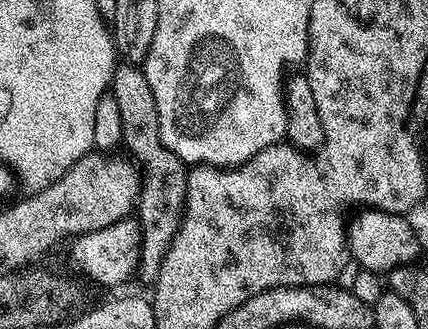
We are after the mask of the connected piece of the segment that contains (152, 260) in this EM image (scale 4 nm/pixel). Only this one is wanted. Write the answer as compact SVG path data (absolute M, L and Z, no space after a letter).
M121 64L114 69L113 80L110 82L110 93L118 105L119 116L122 117L121 137L124 149L128 149L129 155L138 167L141 180L141 188L138 194L138 200L135 207L135 216L140 224L140 258L138 261L138 279L141 278L149 284L154 283L159 274L159 268L162 267L163 260L166 258L167 249L173 243L174 236L181 226L182 216L184 214L186 200L186 180L188 178L188 169L181 161L181 158L175 156L173 152L162 144L162 136L159 132L158 108L155 105L154 93L151 92L151 86L147 83L145 73L133 64Z

